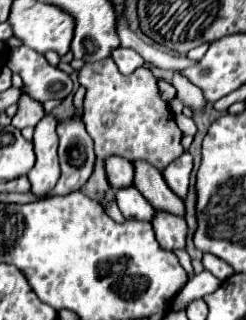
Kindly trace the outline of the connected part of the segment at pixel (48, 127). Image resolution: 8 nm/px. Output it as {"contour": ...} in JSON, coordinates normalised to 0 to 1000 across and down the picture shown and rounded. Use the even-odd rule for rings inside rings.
{"contour":[[[179,359],[171,378],[138,397],[138,472],[146,509],[114,534],[114,559],[130,572],[130,603],[179,609],[211,597],[211,584],[244,559],[244,509],[236,509],[236,397],[244,372],[220,359]]]}

